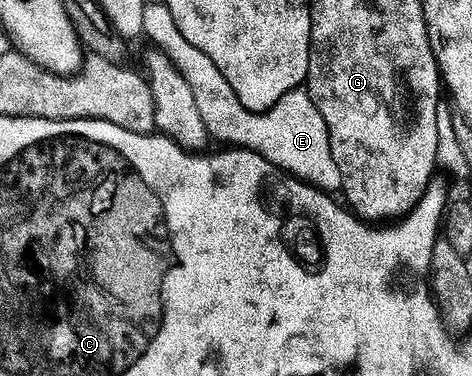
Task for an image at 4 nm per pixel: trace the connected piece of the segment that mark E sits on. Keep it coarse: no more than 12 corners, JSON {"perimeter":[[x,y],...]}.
{"perimeter":[[186,42],[168,56],[194,89],[209,137],[247,148],[329,194],[343,189],[307,90],[244,107]]}

